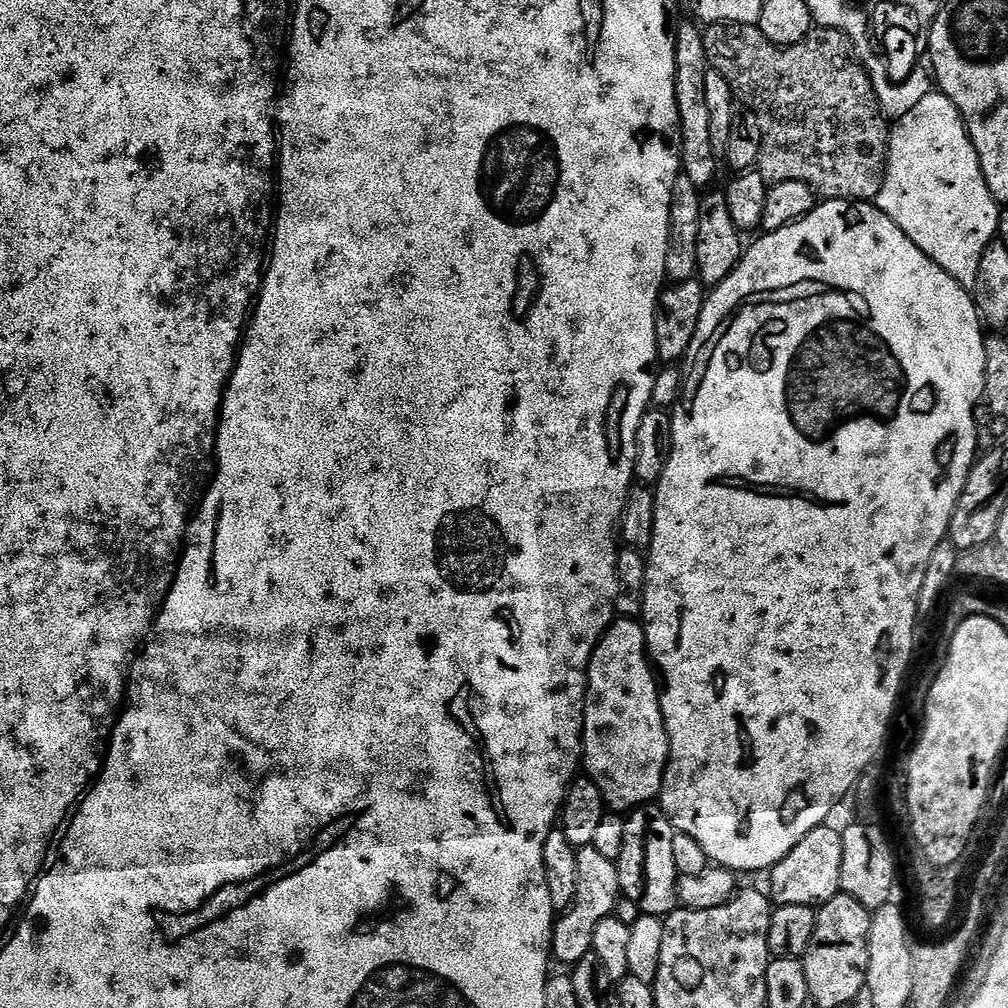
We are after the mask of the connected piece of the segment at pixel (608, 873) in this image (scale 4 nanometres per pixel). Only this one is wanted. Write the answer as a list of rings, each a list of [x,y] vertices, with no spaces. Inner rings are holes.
[[[591,846],[577,851],[578,858],[578,894],[574,902],[555,921],[552,930],[552,955],[557,961],[575,966],[587,952],[592,951],[594,930],[602,918],[613,915],[616,903],[622,895],[620,890],[620,870],[617,861],[602,858],[598,850]]]

